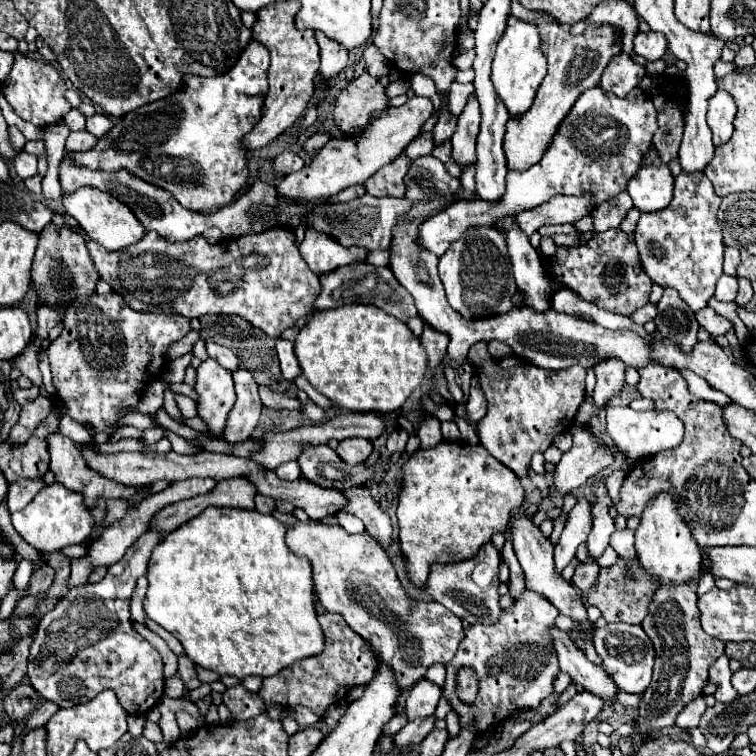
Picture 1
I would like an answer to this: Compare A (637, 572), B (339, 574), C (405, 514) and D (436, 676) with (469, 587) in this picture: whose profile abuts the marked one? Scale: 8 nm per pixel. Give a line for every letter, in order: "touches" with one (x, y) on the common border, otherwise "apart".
A: apart
B: touches (448, 609)
C: touches (454, 562)
D: apart

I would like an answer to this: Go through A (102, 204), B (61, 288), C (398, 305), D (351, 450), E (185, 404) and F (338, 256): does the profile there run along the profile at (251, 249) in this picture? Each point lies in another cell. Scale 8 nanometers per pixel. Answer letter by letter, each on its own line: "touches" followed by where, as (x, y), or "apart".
A: touches (115, 250)
B: touches (91, 259)
C: touches (319, 294)
D: apart
E: apart
F: touches (306, 263)

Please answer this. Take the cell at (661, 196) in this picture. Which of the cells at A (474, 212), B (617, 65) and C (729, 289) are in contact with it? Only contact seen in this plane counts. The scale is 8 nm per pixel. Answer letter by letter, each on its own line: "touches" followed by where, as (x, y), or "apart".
A: touches (632, 176)
B: apart
C: apart

